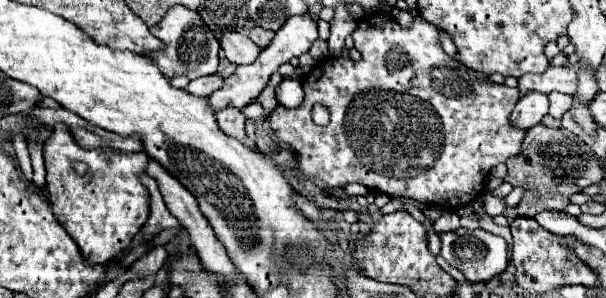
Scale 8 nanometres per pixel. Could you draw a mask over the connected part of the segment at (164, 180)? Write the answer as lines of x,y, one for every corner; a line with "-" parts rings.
149,159
149,163
147,163
147,175
151,175
151,177
157,181
159,191
161,191
161,195
163,195
163,199
165,199
165,205
167,205
167,209
171,211
171,215
181,223
181,227
187,229
187,233
189,233
189,237
191,237
191,243
195,245
197,255
199,255
201,265
205,267
205,271
215,273
215,275
225,277
225,279
233,279
233,277
237,275
237,271
235,271
231,259
227,257
225,247
223,247
223,245
219,243
219,239
215,237
209,221
207,221
205,215
199,211
195,197
193,197
177,179
173,179
173,177
165,171
165,167
161,167
161,163
157,163
155,159

